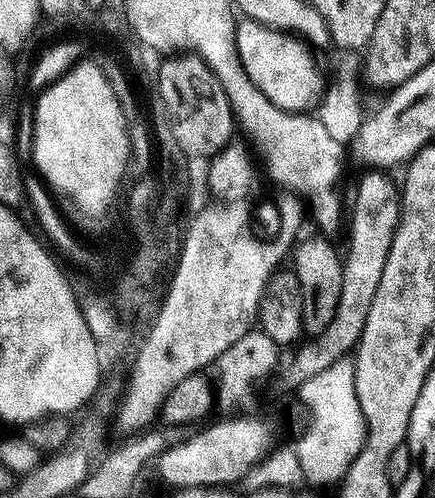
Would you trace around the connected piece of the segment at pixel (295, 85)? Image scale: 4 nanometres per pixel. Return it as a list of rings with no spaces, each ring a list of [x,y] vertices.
[[[244,18],[236,25],[236,45],[240,65],[246,70],[250,82],[262,90],[265,100],[282,111],[304,114],[323,96],[325,99],[326,76],[324,78],[320,73],[312,57],[313,49],[300,36]]]

